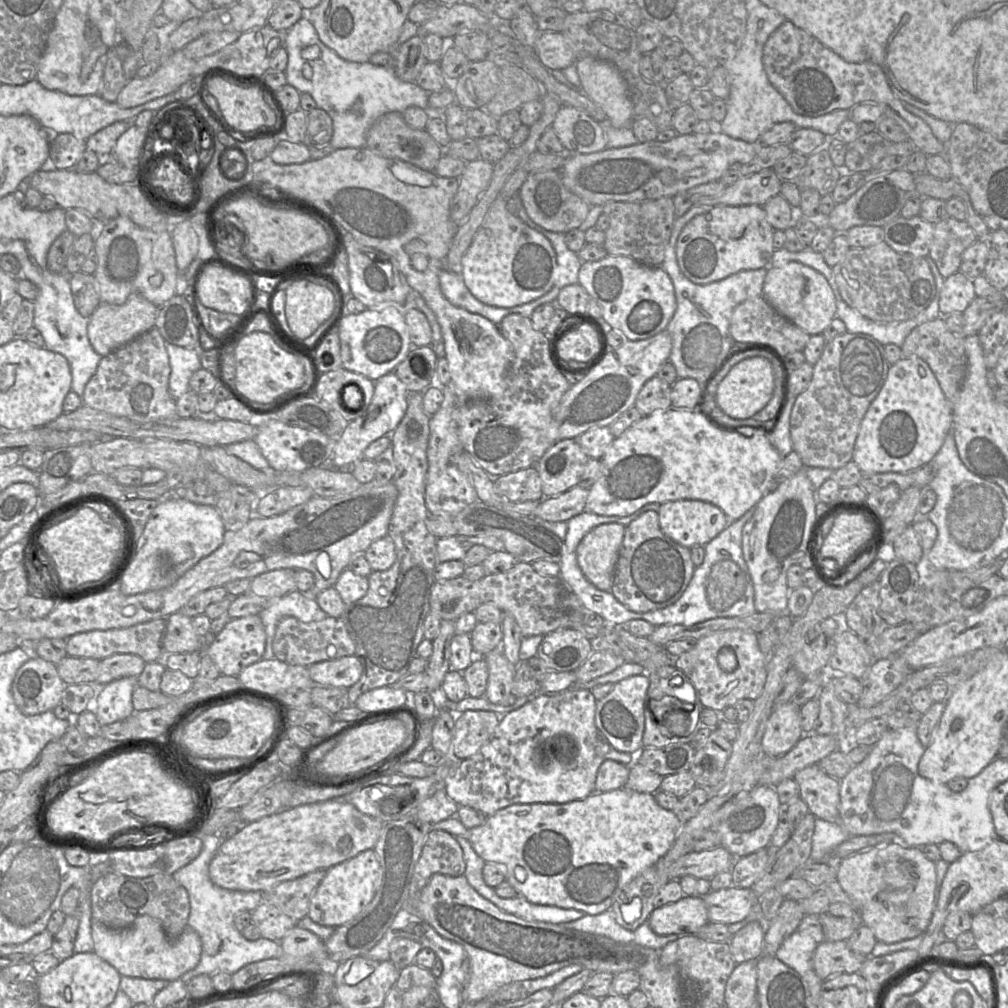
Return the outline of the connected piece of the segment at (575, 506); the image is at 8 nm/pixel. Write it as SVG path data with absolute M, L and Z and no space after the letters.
M574 486L557 496L544 497L533 516L549 521L568 521L585 511L589 489Z

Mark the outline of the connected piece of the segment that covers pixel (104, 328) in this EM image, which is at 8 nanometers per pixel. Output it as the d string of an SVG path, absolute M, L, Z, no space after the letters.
M132 294L122 305L99 304L88 318L88 339L94 351L104 357L152 329L157 315L158 307L141 294Z

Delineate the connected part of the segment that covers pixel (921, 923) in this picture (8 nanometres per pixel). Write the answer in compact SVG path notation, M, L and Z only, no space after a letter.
M890 844L835 863L838 883L878 942L892 944L926 931L936 905L936 865L918 848Z

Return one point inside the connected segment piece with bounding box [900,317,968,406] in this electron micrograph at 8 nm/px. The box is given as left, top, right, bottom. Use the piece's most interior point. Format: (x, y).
(944, 352)

